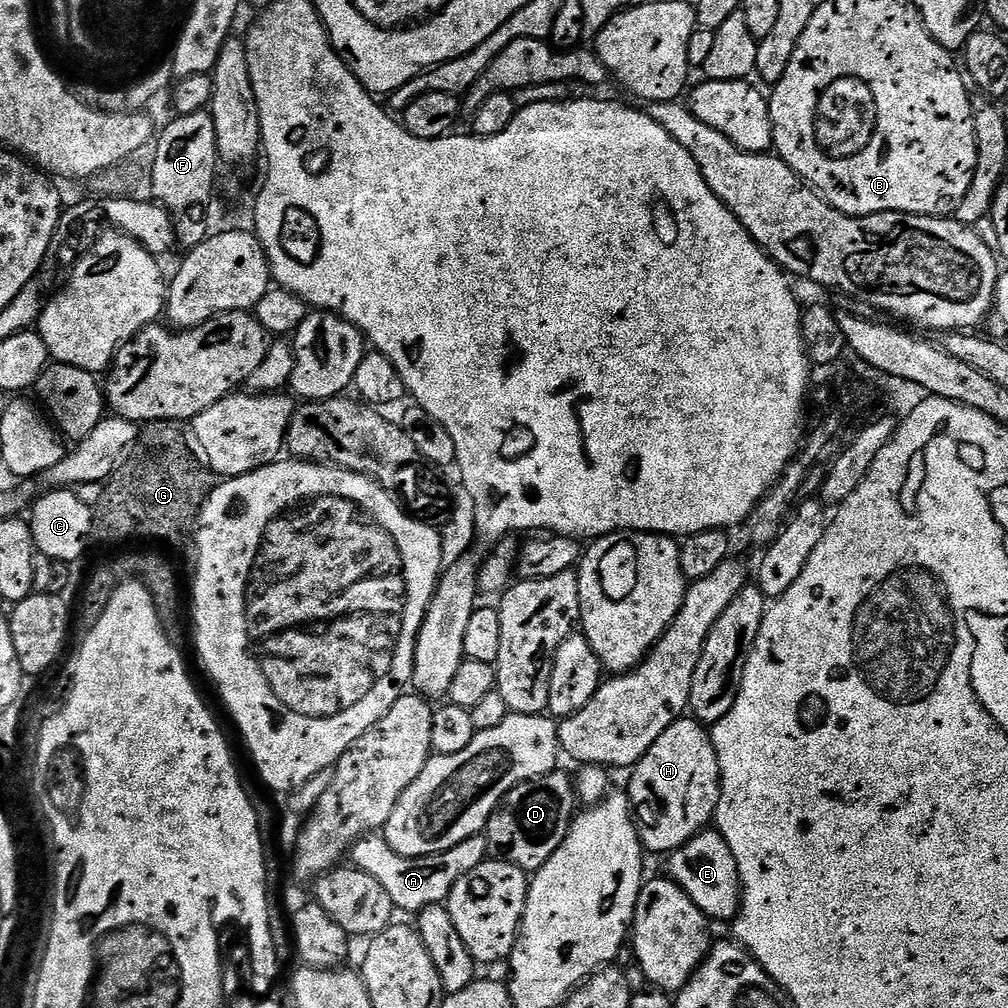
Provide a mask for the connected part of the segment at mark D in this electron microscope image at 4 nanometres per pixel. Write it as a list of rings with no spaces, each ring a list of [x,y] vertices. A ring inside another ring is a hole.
[[[553,770],[538,778],[530,778],[511,788],[500,799],[500,807],[492,811],[486,829],[488,851],[495,859],[505,860],[526,873],[535,874],[552,857],[554,850],[558,850],[558,846],[562,846],[578,812],[578,797],[573,777],[571,775],[568,777],[566,773],[560,771]]]

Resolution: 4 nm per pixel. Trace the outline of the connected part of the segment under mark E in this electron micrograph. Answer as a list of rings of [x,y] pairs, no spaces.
[[[703,830],[667,857],[667,875],[692,899],[704,915],[713,921],[731,922],[740,908],[740,875],[738,862],[730,854],[730,846],[715,830]]]

